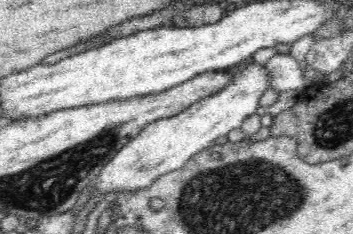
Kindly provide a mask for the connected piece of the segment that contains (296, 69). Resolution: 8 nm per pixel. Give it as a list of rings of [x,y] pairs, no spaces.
[[[275,54],[265,64],[265,67],[270,73],[270,89],[279,92],[301,91],[308,86],[309,76],[303,74],[299,61],[295,60],[290,54]]]

